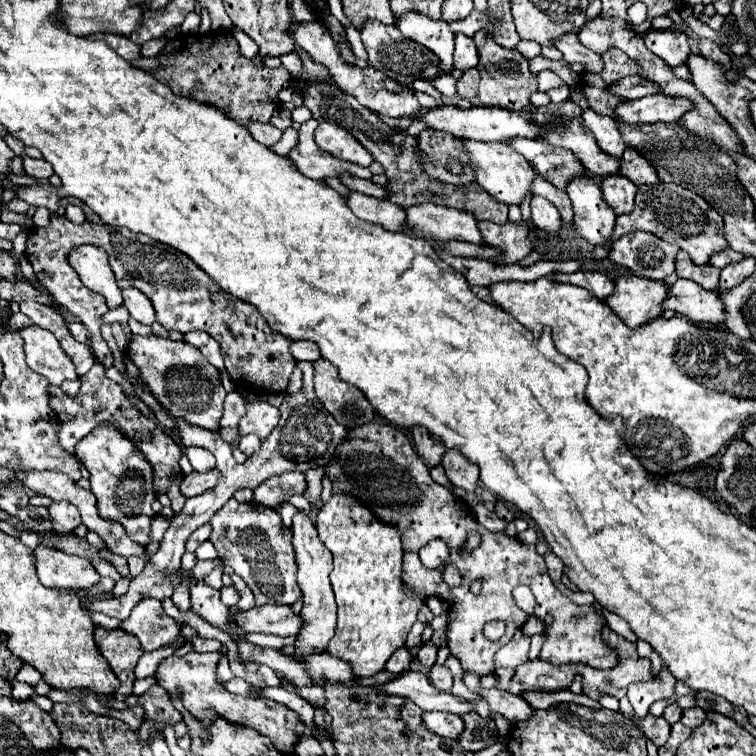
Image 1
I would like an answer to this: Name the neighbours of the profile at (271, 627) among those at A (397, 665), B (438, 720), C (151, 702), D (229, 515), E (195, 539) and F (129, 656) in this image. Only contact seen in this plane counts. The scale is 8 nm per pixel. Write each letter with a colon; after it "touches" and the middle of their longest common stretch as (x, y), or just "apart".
A: apart
B: apart
C: apart
D: touches (274, 603)
E: apart
F: apart

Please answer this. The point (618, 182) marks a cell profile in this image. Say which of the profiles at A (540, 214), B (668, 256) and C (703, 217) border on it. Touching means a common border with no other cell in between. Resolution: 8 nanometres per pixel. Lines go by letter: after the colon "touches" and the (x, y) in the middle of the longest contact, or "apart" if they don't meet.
A: apart
B: apart
C: touches (633, 204)

